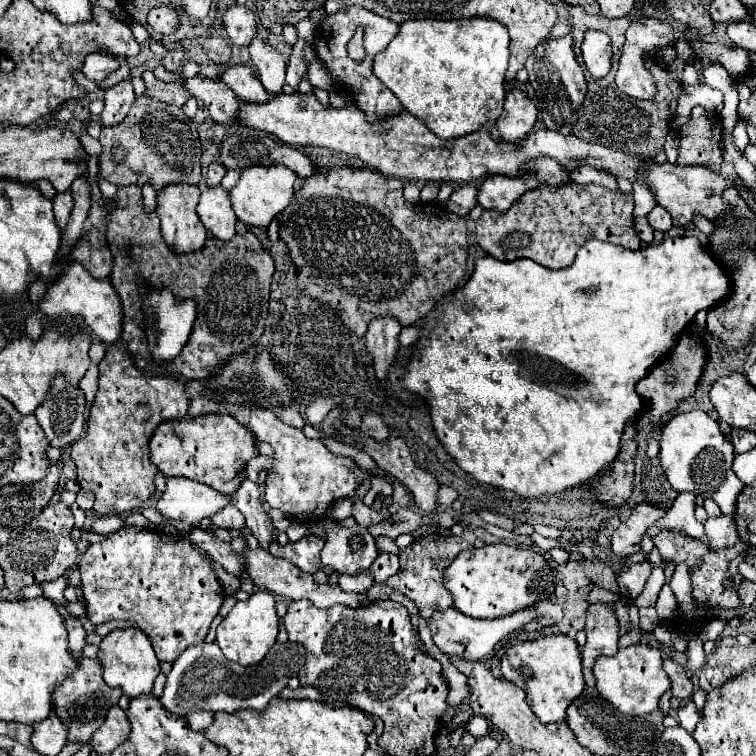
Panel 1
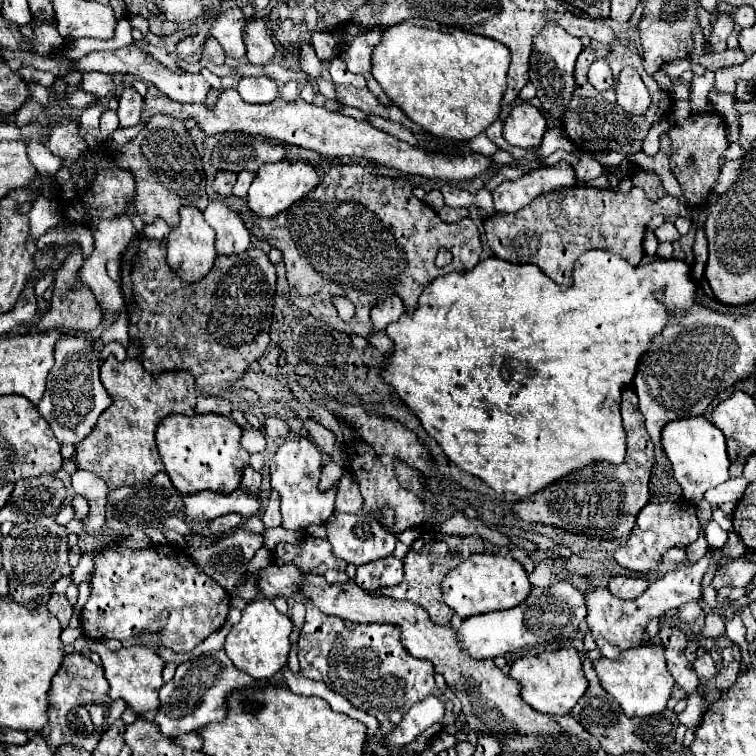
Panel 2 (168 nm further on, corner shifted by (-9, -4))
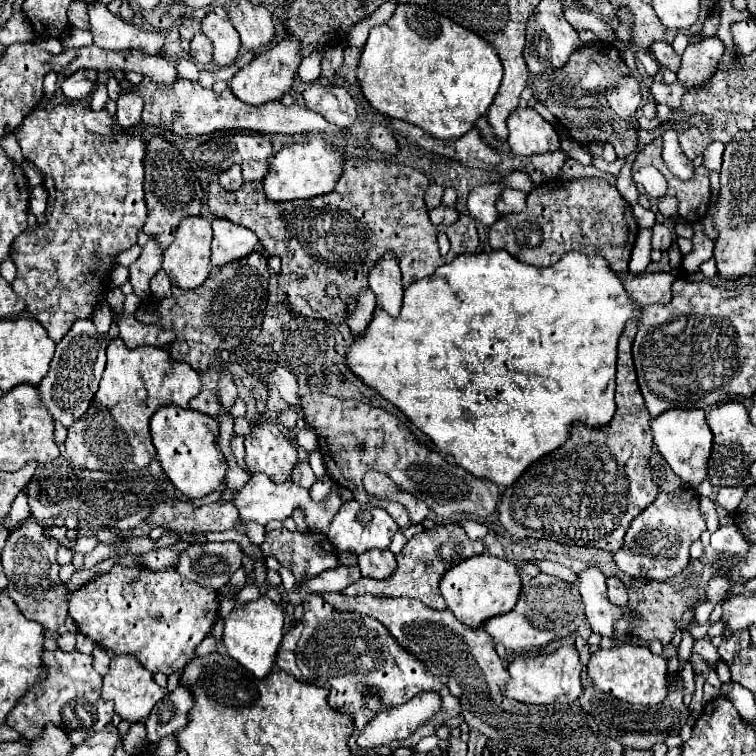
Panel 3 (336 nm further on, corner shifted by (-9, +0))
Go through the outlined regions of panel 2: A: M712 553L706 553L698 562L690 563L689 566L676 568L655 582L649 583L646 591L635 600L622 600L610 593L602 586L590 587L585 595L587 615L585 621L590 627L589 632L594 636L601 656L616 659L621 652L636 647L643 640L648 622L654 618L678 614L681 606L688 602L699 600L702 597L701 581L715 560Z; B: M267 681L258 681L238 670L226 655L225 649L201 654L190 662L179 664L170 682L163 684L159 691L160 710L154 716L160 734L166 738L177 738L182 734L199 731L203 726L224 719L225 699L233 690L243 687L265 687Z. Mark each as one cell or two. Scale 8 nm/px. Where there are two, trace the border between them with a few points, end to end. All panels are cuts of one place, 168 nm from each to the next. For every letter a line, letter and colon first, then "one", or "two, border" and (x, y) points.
A: one
B: one

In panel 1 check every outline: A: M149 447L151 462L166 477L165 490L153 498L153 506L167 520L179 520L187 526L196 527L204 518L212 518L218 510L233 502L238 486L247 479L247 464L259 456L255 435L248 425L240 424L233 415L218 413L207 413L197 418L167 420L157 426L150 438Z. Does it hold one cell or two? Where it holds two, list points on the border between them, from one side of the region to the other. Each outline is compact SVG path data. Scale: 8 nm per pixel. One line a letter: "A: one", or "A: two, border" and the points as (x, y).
A: two, border (166, 477), (174, 475), (195, 479), (232, 496)

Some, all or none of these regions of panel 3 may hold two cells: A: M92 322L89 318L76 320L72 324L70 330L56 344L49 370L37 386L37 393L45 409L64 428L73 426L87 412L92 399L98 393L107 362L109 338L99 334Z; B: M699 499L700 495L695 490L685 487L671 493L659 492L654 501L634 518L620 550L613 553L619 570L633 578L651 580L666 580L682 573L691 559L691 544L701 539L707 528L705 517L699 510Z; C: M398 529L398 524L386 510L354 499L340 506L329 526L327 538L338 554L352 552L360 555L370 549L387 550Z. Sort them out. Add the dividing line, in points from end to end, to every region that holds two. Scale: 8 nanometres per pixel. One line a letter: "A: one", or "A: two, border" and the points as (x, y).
A: one
B: one
C: one

